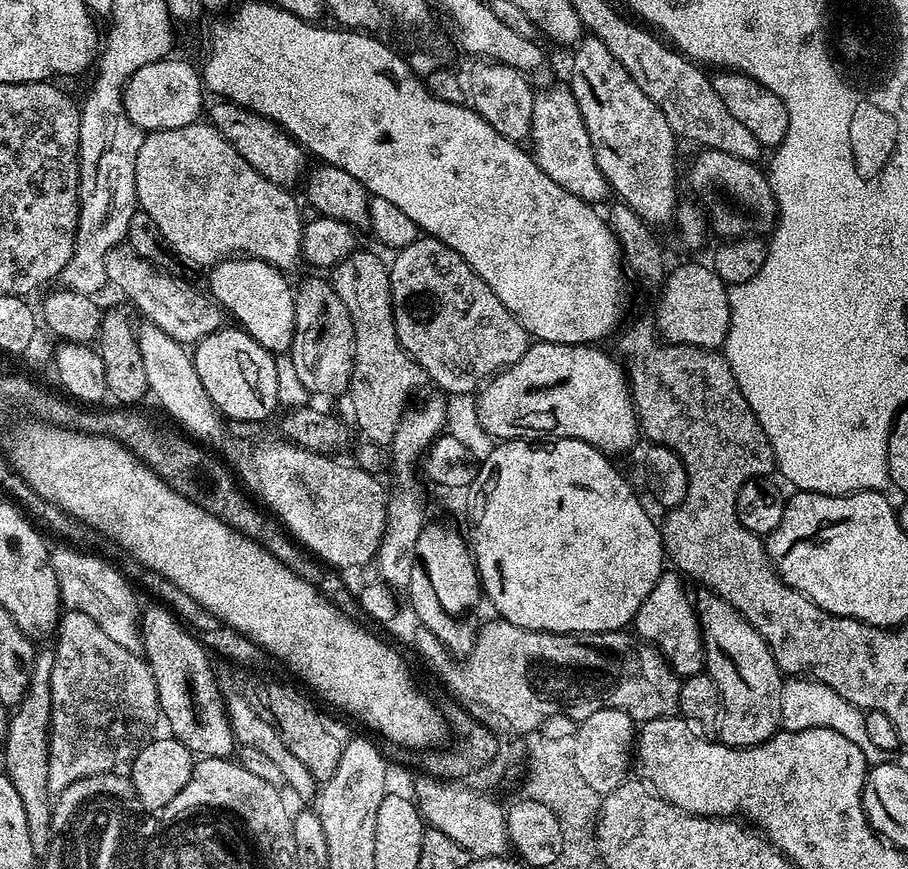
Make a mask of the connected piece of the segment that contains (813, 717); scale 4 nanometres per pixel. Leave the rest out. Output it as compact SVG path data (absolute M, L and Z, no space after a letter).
M788 678L784 681L782 690L782 718L780 719L781 729L785 732L797 732L798 730L810 730L811 728L825 728L826 730L838 730L842 738L850 738L858 750L870 762L881 759L881 752L878 746L870 739L866 731L864 712L855 708L842 694L834 694L830 686L826 686L817 680L807 678Z

